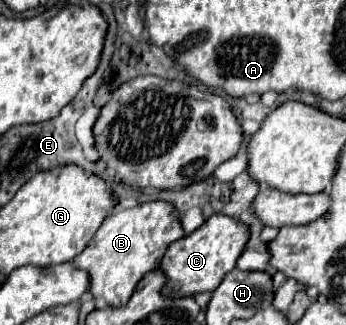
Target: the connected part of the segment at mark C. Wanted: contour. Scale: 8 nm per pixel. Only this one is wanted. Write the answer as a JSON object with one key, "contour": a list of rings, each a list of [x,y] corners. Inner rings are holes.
{"contour":[[[212,215],[194,233],[184,235],[166,249],[160,263],[160,269],[166,275],[166,285],[162,293],[172,299],[212,293],[218,283],[222,283],[224,275],[234,269],[236,259],[244,251],[246,241],[248,227],[244,223],[234,223],[234,219],[226,219],[224,215]]]}

